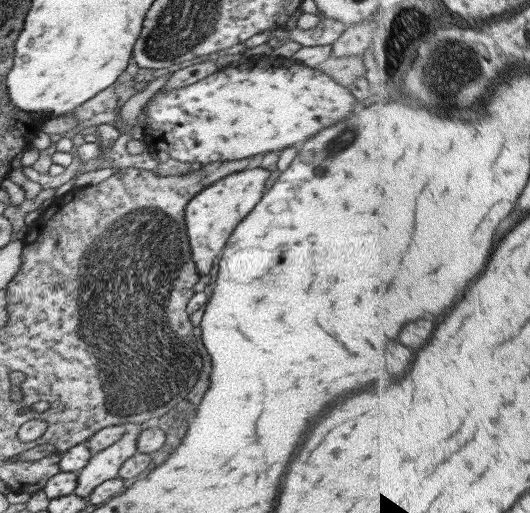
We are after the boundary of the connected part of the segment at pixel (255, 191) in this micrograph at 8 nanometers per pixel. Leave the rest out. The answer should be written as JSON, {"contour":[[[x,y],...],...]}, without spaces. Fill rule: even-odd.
{"contour":[[[254,168],[254,170],[242,170],[236,174],[230,174],[216,184],[208,186],[200,194],[196,194],[190,204],[185,208],[185,223],[188,224],[189,244],[192,244],[192,260],[196,262],[195,266],[198,274],[209,274],[214,260],[219,258],[222,248],[226,246],[230,234],[236,228],[236,225],[246,214],[260,202],[266,190],[266,180],[270,178],[268,170]]]}

